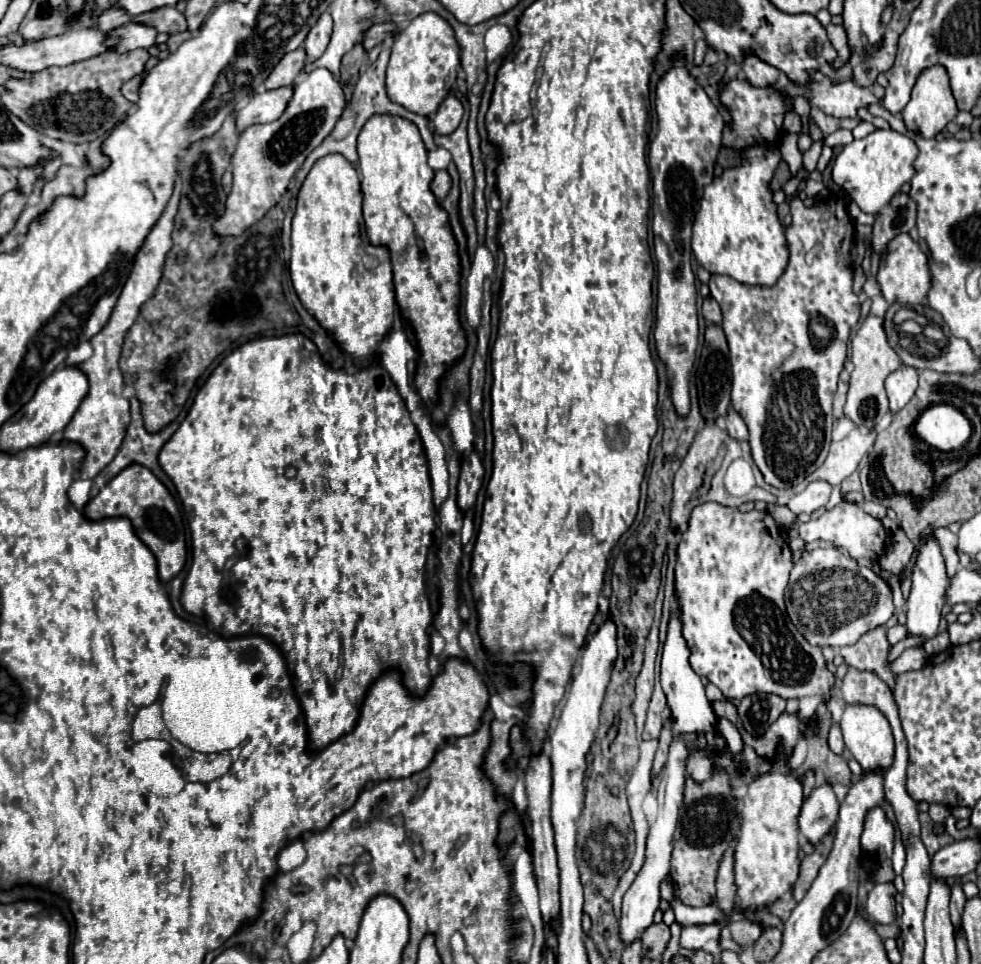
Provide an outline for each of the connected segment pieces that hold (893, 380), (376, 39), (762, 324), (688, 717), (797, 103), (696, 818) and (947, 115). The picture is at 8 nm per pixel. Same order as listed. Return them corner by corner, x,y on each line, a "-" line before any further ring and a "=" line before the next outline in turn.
901,365
897,371
893,371
885,381
887,397
889,397
889,409
891,413
897,413
903,409
917,389
917,371
915,367
=
375,23
375,25
371,25
369,31
363,37
365,51
371,51
377,43
381,43
389,31
391,31
391,23
=
793,197
791,199
791,215
793,215
793,225
785,233
787,243
789,243
789,265
787,265
785,273
781,275
781,279
773,287
747,287
747,285
737,283
731,277
725,277
725,275
711,275
711,281
709,281
711,297
721,305
721,311
723,311
723,331
725,331
729,351
731,351
733,409
743,417
745,425
749,427
749,445
751,445
753,461
759,467
759,471
763,473
763,479
773,487
789,487
793,483
801,483
807,473
815,471
819,467
819,463
825,461
827,451
829,451
829,443
831,443
831,425
833,425
831,403
833,403
833,395
837,391
839,373
843,371
843,365
847,359
849,333
859,321
859,299
853,293
853,265
851,265
851,257
849,257
855,227
853,227
849,213
847,213
847,203
845,201
825,201
825,203
805,207
799,197
=
677,617
669,623
667,641
663,647
663,659
661,659
661,685
667,695
667,703
673,711
673,733
695,733
697,729
711,731
717,725
717,717
709,705
709,699
705,697
705,687
701,683
701,677
691,669
689,665
689,649
681,635
681,623
=
795,97
793,99
793,111
801,117
801,127
803,127
803,131
807,133
807,129
809,129
809,103
803,99
803,97
=
723,767
703,783
687,777
683,787
683,803
679,807
679,821
673,833
671,853
671,879
677,883
679,899
691,907
703,907
715,899
715,877
725,851
735,839
733,833
741,827
739,799
731,793
731,777
=
935,65
935,67
929,67
925,69
915,87
913,87
913,93
911,93
911,101
907,103
907,107
903,109
903,121
905,121
905,127
925,139
935,139
937,133
941,133
945,129
947,123
951,123
957,115
957,105
955,105
955,99
951,95
951,89
949,89
949,77
947,77
947,71
945,67
941,65

